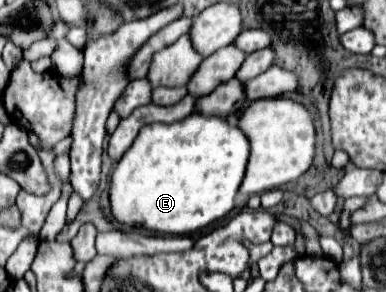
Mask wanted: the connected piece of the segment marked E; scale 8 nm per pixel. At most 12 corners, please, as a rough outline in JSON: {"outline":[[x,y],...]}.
{"outline":[[193,112],[113,170],[125,226],[191,234],[235,208],[249,138]]}

